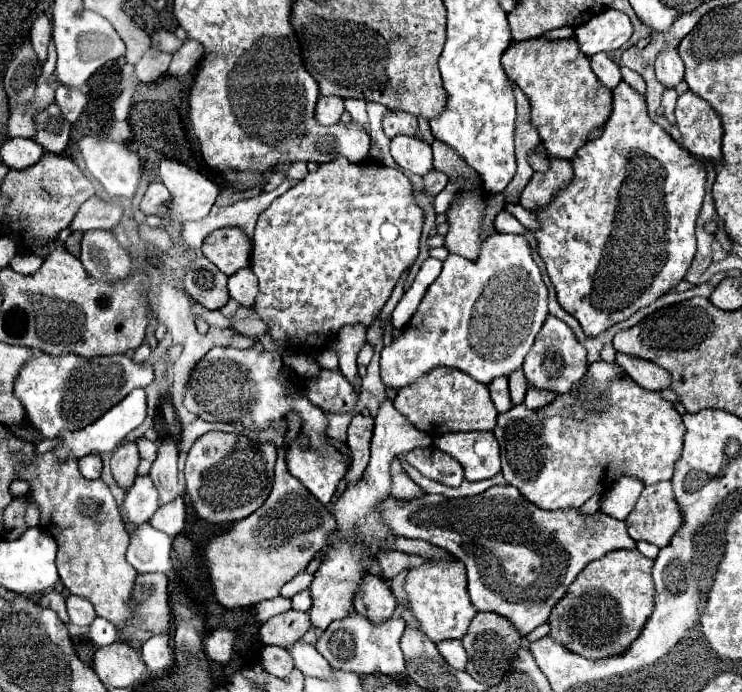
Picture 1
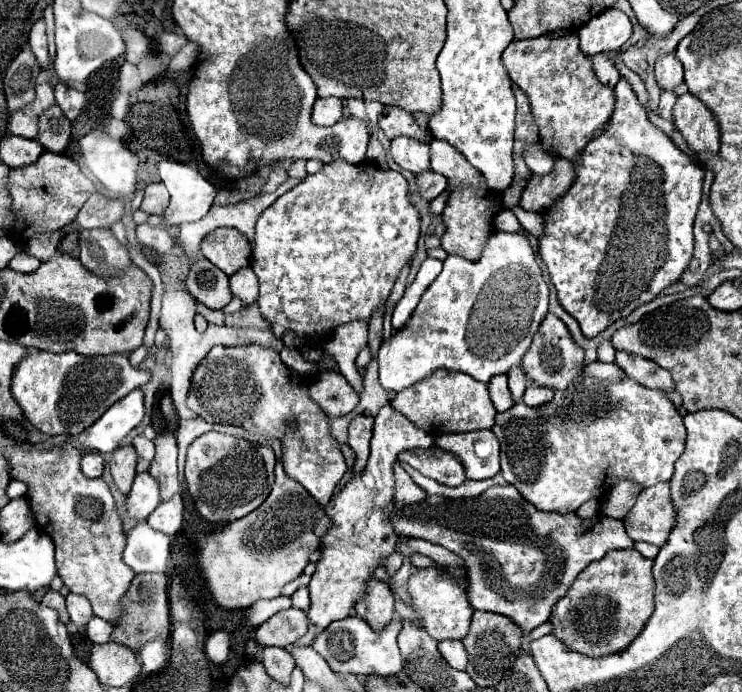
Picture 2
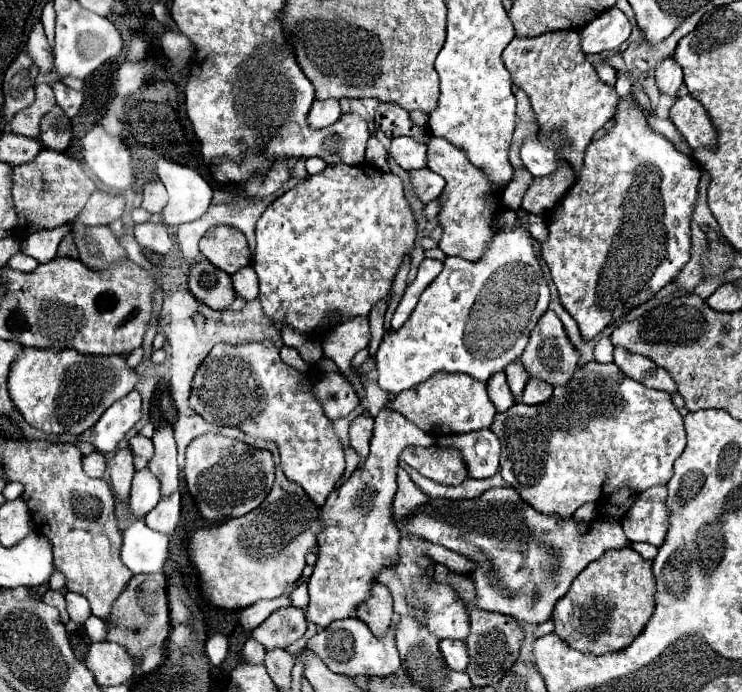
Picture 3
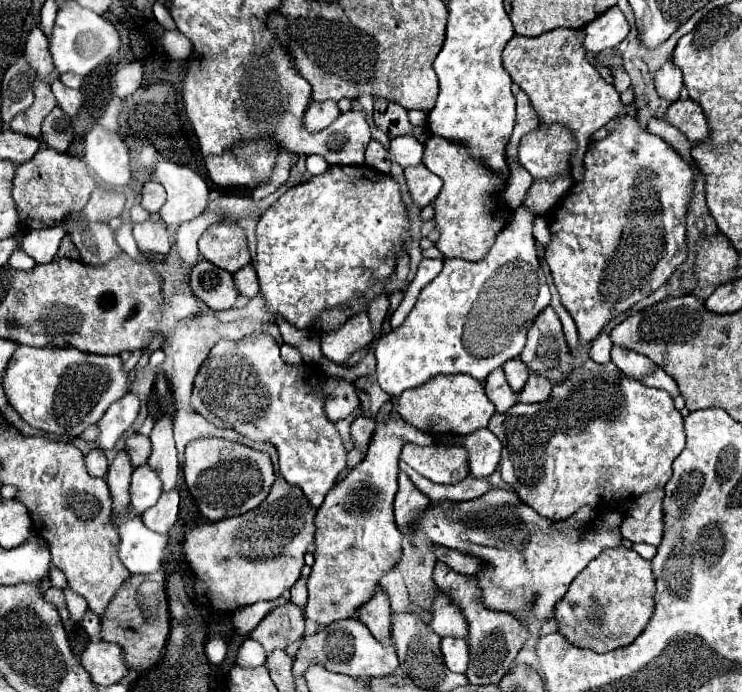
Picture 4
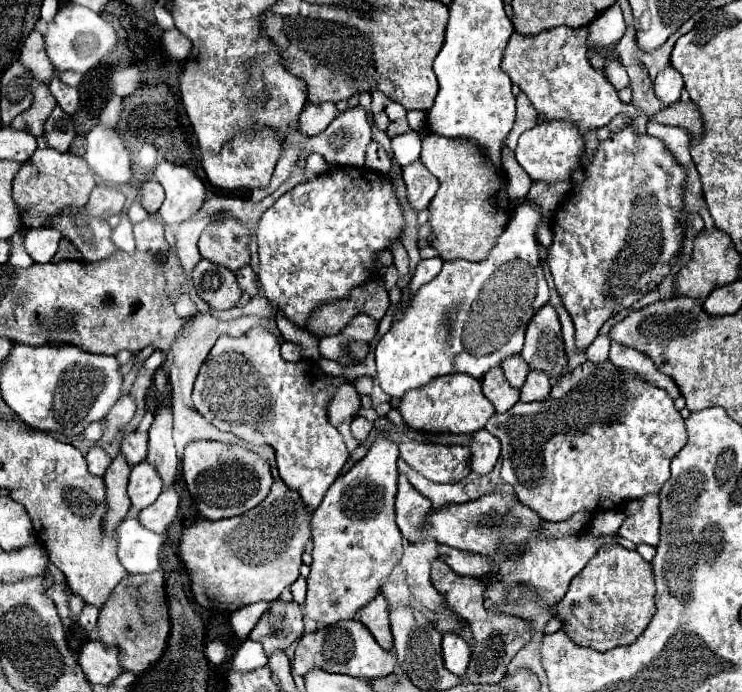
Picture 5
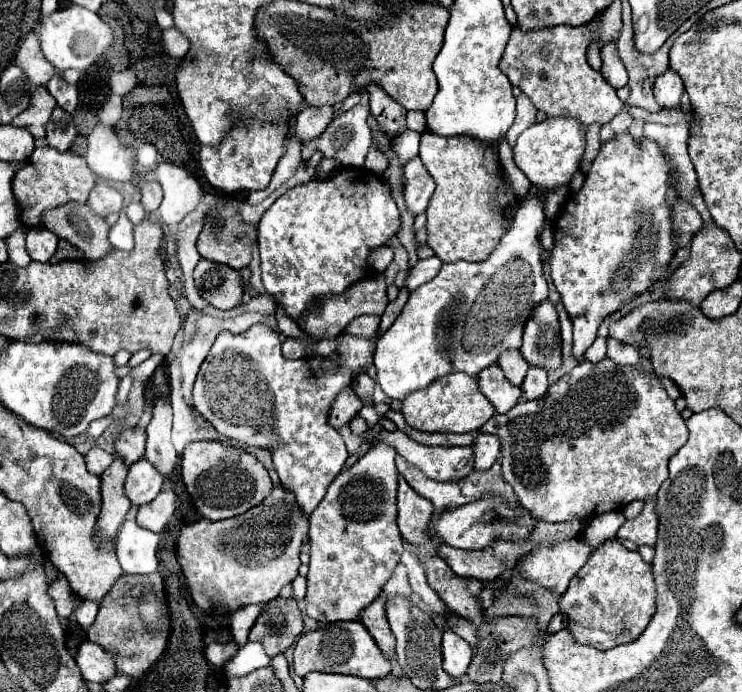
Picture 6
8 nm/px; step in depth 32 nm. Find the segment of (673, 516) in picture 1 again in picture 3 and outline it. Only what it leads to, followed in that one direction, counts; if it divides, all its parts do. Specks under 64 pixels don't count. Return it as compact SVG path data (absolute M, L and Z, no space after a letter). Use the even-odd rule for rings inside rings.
M666 484L652 486L638 494L634 506L626 512L624 520L620 520L630 542L648 542L654 546L662 546L668 532L670 516L666 496Z

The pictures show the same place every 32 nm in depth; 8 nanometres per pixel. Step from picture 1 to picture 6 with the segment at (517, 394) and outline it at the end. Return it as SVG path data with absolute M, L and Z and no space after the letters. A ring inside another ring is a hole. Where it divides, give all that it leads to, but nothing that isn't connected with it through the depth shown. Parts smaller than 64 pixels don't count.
M504 352L504 356L500 356L500 368L504 370L504 376L514 384L520 386L526 378L528 372L528 362L520 356L520 352Z

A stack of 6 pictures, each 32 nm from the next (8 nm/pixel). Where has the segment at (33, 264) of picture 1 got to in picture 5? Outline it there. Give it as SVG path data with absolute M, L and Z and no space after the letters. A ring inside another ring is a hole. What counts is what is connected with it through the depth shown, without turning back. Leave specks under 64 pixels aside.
M18 230L10 240L12 240L12 252L10 252L8 262L16 268L30 268L34 264L34 260L24 250L24 244L22 244L24 242L24 230Z

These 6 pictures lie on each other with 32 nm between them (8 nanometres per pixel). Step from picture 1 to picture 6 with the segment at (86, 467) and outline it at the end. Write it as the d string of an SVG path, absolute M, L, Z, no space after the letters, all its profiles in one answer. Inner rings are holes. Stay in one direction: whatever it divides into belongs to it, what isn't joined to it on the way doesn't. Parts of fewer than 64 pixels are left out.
M94 446L94 448L86 454L88 472L90 472L90 474L96 474L96 476L100 476L100 474L102 474L110 464L112 464L112 460L114 460L114 456L112 456L112 454L108 454L108 452L104 452L102 448Z

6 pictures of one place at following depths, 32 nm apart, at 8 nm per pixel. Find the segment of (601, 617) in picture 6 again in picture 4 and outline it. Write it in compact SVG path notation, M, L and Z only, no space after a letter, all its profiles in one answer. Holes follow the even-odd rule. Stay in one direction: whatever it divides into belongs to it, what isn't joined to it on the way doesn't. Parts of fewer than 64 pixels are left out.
M624 546L608 548L574 578L566 596L556 604L554 618L558 622L558 632L576 648L594 650L598 654L604 654L604 652L610 652L616 648L624 648L642 634L648 620L652 618L654 594L656 594L656 584L654 584L654 574L652 574L650 562L644 560L638 552L624 548Z

